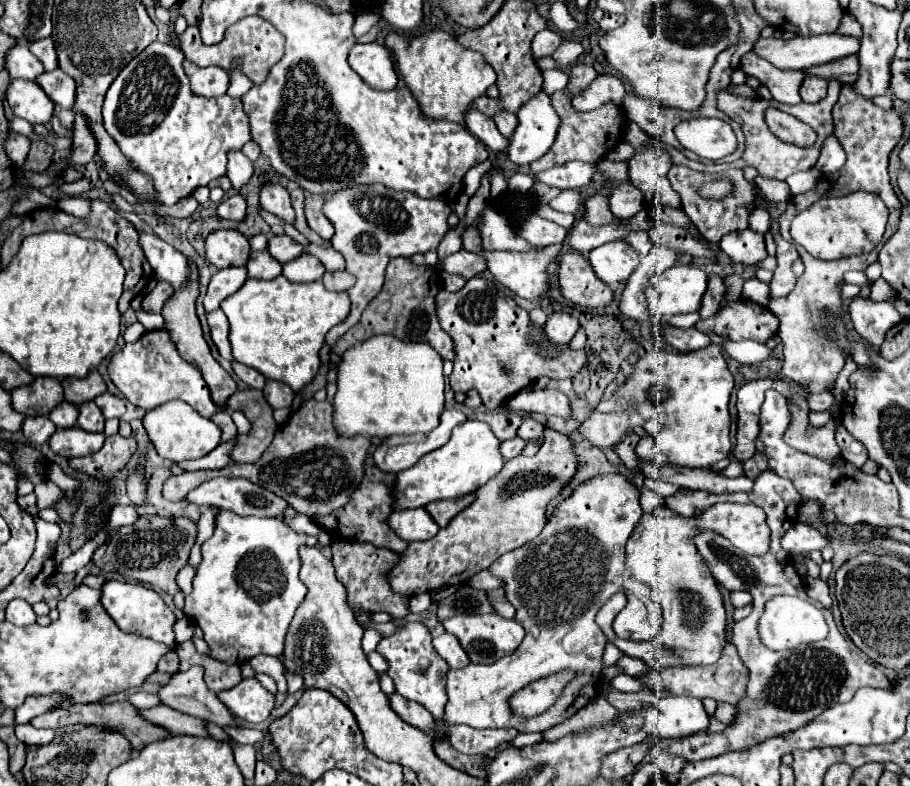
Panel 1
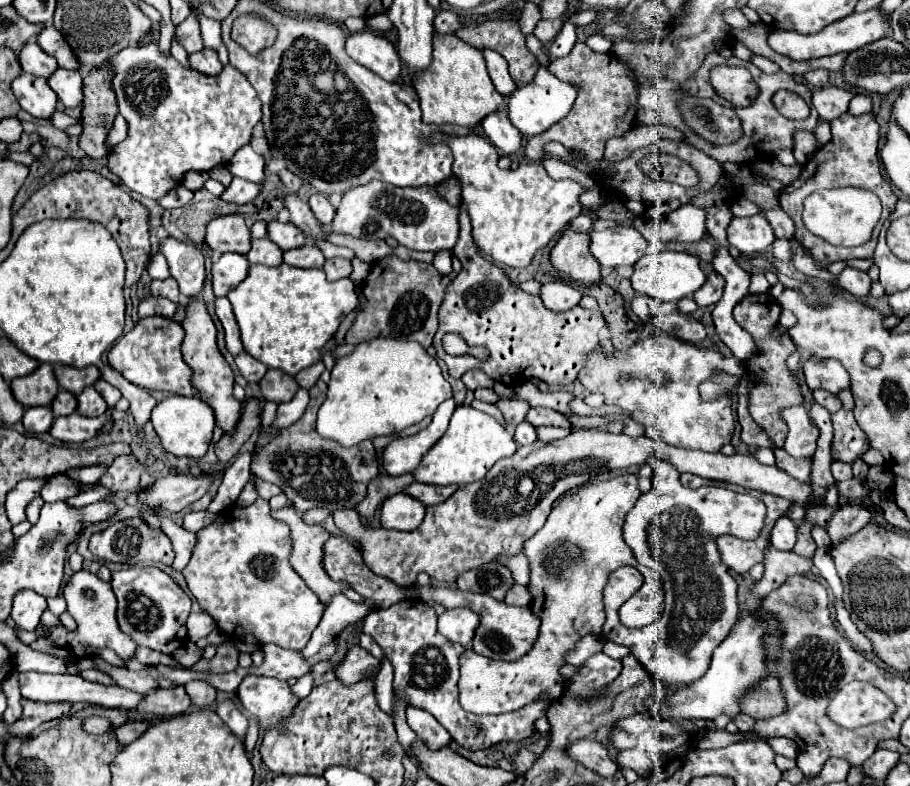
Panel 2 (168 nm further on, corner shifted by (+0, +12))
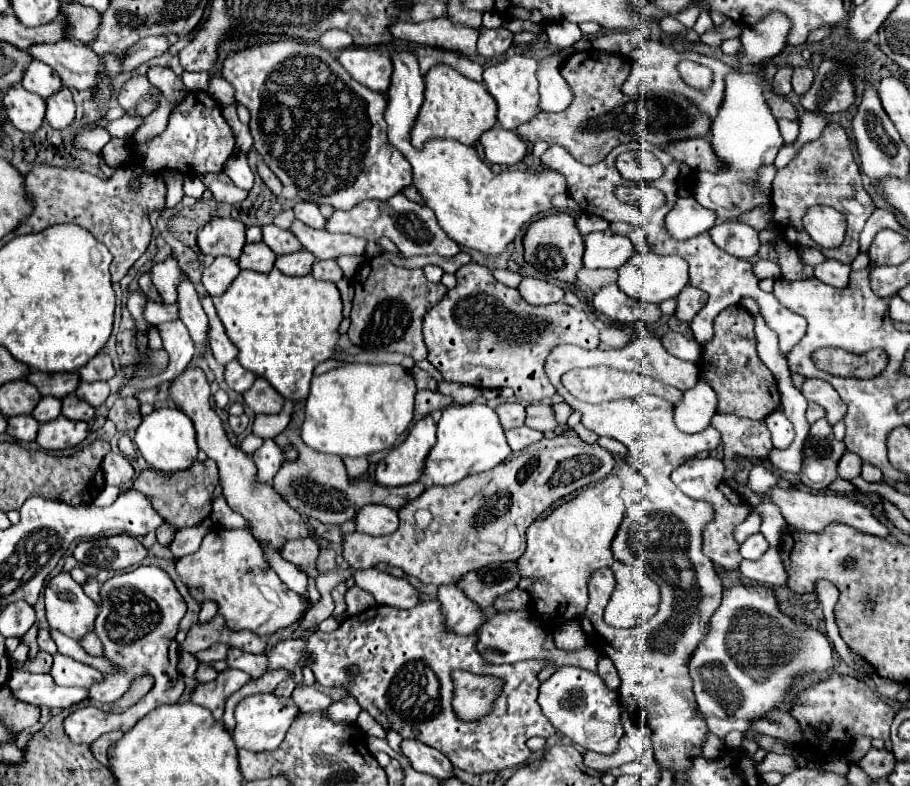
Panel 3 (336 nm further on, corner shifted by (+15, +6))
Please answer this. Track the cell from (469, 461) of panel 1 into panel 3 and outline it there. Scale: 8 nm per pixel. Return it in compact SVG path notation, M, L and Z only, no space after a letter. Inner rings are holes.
M469 403L469 405L449 405L437 423L437 445L429 453L425 475L433 485L453 485L471 473L481 473L493 469L511 455L511 447L505 439L501 421L489 405Z

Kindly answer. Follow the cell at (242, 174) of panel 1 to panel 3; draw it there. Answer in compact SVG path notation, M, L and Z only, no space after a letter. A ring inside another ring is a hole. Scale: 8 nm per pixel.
M237 153L229 159L229 163L225 165L225 173L231 175L233 183L245 191L249 191L253 187L253 171L247 163L247 155L245 153Z

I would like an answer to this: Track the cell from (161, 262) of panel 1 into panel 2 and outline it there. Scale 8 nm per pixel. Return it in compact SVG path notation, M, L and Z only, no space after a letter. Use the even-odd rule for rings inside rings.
M174 237L160 239L160 253L166 257L170 275L178 281L184 297L196 297L204 287L204 255L198 247Z

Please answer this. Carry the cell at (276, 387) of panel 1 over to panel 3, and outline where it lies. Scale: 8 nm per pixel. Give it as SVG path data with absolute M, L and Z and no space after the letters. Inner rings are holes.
M257 379L253 383L253 387L249 391L243 393L243 399L247 403L247 407L253 413L279 413L283 407L283 397L271 387L269 381L265 379Z

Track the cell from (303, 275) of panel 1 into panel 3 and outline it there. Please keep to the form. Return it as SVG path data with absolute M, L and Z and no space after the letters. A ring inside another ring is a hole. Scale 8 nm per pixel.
M301 249L297 253L277 257L275 267L285 275L309 275L313 261L315 261L315 257L309 251Z

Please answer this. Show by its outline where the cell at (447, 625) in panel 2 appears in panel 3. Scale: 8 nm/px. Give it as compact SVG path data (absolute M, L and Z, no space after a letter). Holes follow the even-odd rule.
M441 585L437 599L443 605L443 615L451 631L477 633L477 629L487 621L487 613L477 603L473 603L457 585Z

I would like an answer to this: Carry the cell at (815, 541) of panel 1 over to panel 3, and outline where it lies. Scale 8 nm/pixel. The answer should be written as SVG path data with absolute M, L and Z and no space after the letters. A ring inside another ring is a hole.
M755 533L755 535L747 537L747 539L745 539L745 543L741 543L739 553L741 553L741 557L743 557L743 559L757 561L757 559L767 551L767 547L769 547L769 545L767 545L765 537L763 537L761 533Z

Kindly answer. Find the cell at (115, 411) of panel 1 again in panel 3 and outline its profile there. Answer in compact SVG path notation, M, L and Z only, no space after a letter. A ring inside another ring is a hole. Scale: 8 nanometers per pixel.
M95 381L95 383L81 383L75 391L75 395L83 401L87 401L93 407L99 407L105 403L109 397L109 385L105 381Z

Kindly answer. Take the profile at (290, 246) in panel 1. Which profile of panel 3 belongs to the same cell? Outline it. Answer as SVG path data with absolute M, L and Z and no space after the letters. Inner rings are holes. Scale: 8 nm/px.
M265 225L263 227L263 241L277 253L277 255L287 255L301 251L299 239L285 229L279 229L277 225Z

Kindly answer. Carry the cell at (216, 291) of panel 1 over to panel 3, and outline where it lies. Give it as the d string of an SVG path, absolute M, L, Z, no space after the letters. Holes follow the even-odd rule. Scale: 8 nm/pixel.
M217 257L209 267L203 271L203 285L209 291L211 297L225 293L225 289L233 283L233 279L239 275L239 265L235 259L229 257Z

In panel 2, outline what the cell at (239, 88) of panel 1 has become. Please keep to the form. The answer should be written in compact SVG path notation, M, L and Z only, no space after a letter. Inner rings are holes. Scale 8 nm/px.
M192 9L192 13L198 17L200 21L200 29L202 29L202 39L206 47L212 47L214 51L218 51L220 61L228 63L228 51L220 39L220 21L216 19L208 19L206 15L202 15L198 9Z

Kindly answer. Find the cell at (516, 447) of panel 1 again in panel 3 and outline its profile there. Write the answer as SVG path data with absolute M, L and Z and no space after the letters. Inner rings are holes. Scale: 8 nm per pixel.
M519 427L519 429L507 431L507 441L509 441L513 451L521 451L539 439L543 439L543 433L531 429L531 427Z

